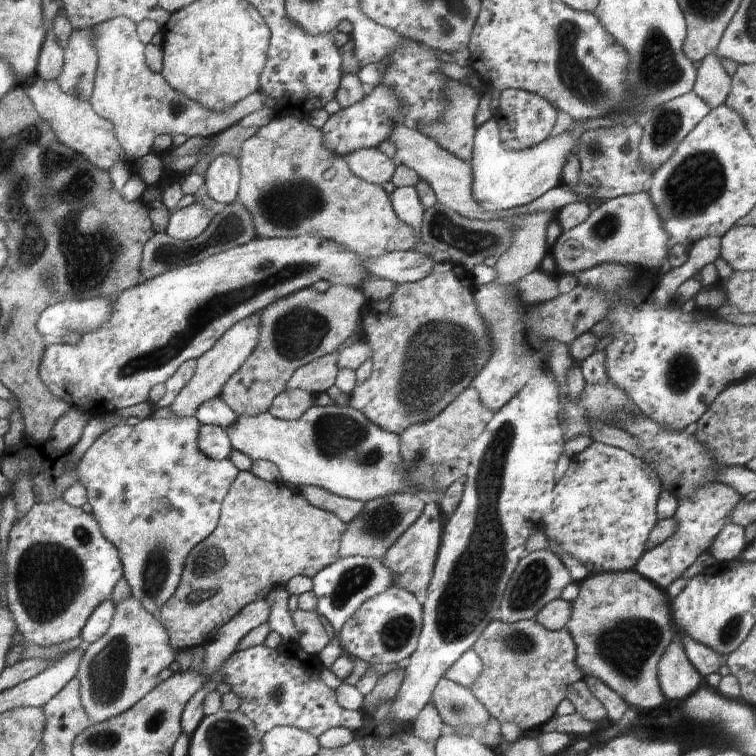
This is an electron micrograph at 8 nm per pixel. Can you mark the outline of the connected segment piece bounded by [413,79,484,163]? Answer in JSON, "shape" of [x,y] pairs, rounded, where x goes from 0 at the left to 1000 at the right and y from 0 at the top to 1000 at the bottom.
{"shape":[[[594,104],[594,112],[597,115],[593,116],[593,128],[597,130],[597,146],[593,147],[591,157],[582,159],[582,164],[553,164],[546,168],[563,180],[571,181],[582,196],[591,197],[608,212],[622,216],[627,205],[628,179],[632,177],[630,175],[630,146],[632,146],[635,126],[640,123],[636,123],[635,116],[627,116],[624,112],[606,108],[606,106]]]}

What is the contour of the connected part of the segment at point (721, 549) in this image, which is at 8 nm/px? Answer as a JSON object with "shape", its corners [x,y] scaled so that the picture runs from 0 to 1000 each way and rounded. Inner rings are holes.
{"shape":[[[971,692],[963,693],[942,718],[939,733],[950,745],[970,742],[989,725],[989,720],[984,697]]]}

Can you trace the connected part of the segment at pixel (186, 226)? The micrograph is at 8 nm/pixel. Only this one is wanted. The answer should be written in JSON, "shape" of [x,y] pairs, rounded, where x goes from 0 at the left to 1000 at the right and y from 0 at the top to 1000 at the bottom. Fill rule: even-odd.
{"shape":[[[254,269],[224,287],[220,312],[235,317],[257,317],[267,311],[284,288],[286,279],[270,270]]]}

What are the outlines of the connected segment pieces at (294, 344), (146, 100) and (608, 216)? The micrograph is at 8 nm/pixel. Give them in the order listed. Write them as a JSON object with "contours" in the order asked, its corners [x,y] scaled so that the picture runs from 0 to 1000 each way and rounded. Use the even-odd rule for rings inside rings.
{"contours":[[[[435,377],[429,386],[407,380],[358,401],[344,414],[345,444],[336,468],[302,503],[291,526],[315,550],[354,544],[361,526],[380,515],[390,489],[447,463],[471,438],[487,401],[478,382],[450,377]]],[[[153,22],[142,29],[128,32],[119,38],[122,53],[131,70],[130,97],[126,99],[124,124],[120,127],[118,136],[134,155],[147,159],[152,165],[157,190],[164,193],[164,201],[169,201],[171,214],[179,214],[183,209],[188,209],[192,204],[185,204],[180,198],[169,198],[167,190],[205,190],[205,185],[217,177],[229,180],[243,179],[247,183],[274,183],[287,180],[294,173],[299,173],[310,167],[312,161],[317,161],[320,156],[344,146],[352,136],[354,126],[351,122],[341,120],[336,126],[328,127],[325,131],[316,132],[310,142],[299,143],[294,148],[270,143],[267,138],[246,127],[235,118],[230,118],[226,110],[213,99],[205,97],[196,90],[192,81],[192,58],[181,46],[183,32],[167,22]]],[[[856,254],[819,259],[786,272],[778,288],[749,307],[738,306],[738,317],[728,328],[735,361],[765,362],[792,353],[794,349],[844,349],[874,364],[889,357],[882,340],[886,308]]]]}

